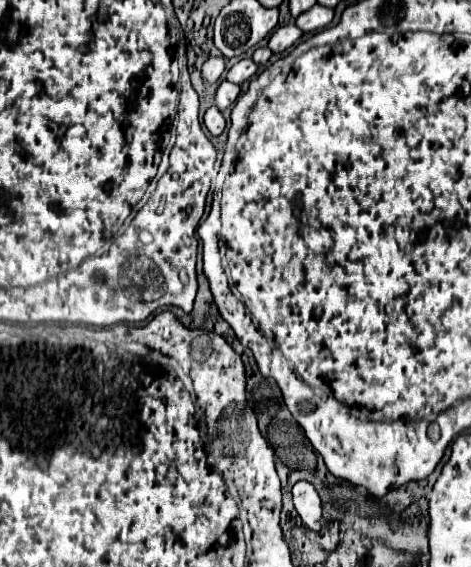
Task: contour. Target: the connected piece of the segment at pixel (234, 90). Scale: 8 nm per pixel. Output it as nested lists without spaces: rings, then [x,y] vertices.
[[[222,81],[218,91],[216,91],[216,107],[220,111],[224,111],[226,107],[230,107],[238,99],[238,95],[240,95],[240,87],[238,85],[234,85],[230,81]]]

